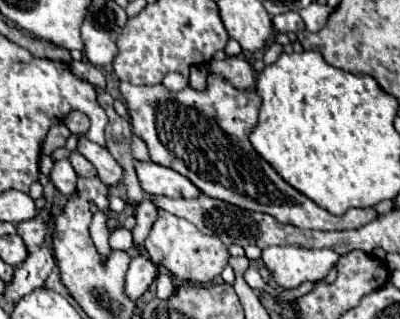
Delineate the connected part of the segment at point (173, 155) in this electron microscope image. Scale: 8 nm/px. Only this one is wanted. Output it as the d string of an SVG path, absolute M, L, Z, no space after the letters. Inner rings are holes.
M208 75L208 89L194 91L190 87L182 91L168 91L164 85L132 85L120 81L120 93L126 99L130 123L134 135L138 135L148 151L150 159L158 165L170 167L188 177L204 195L228 201L248 211L262 211L276 217L284 225L296 225L300 229L320 231L346 231L360 229L368 221L374 221L378 213L368 209L348 209L336 217L306 195L290 187L250 145L248 133L256 127L260 97L254 89L238 91L228 81Z

